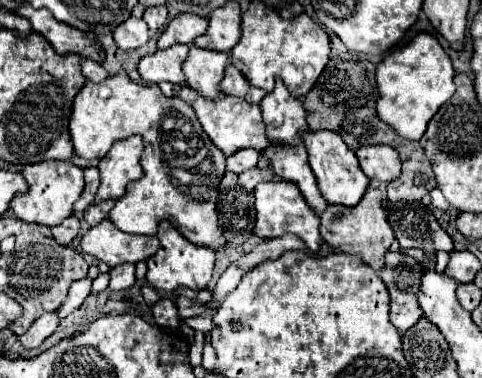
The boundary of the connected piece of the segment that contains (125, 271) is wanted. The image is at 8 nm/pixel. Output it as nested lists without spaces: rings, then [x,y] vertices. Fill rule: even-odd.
[[[126,264],[126,266],[114,266],[110,270],[110,288],[112,290],[124,290],[130,288],[134,284],[134,266]]]

